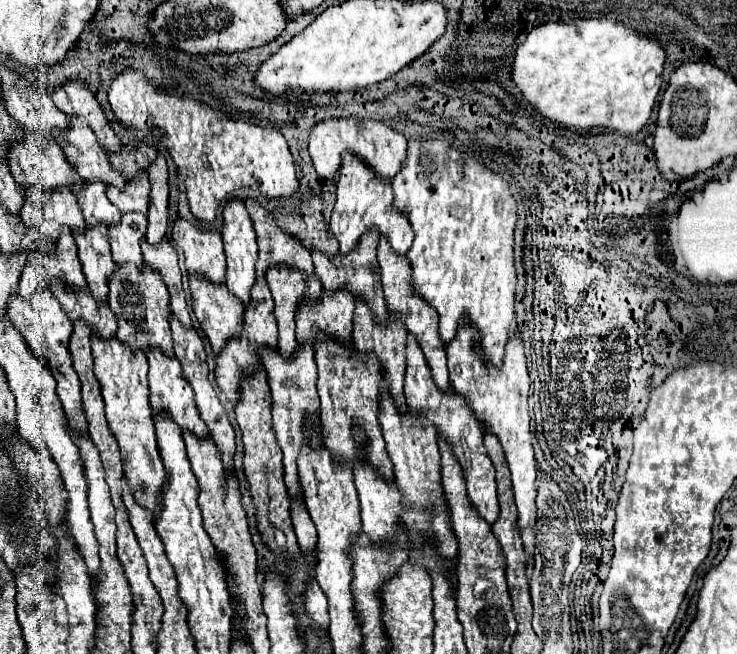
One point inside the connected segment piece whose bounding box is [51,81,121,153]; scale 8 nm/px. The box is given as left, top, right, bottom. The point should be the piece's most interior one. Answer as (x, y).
(72, 98)

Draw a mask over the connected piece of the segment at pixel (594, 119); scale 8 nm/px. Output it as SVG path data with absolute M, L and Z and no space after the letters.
M611 17L551 21L535 27L525 43L517 47L511 81L521 91L523 101L527 101L537 113L541 113L543 119L549 119L551 123L577 131L617 131L631 137L637 135L651 117L651 109L661 87L663 63L665 51L659 41L639 35Z

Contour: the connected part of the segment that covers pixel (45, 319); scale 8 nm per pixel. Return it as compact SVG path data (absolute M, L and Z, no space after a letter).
M43 287L35 293L33 299L23 301L19 295L11 297L9 301L9 321L13 323L13 327L23 335L27 347L31 352L39 357L43 353L43 359L47 359L47 365L57 381L57 395L63 403L63 409L69 417L69 421L73 421L73 429L77 429L77 433L87 433L89 423L85 421L85 413L83 413L83 401L81 401L81 383L79 377L73 369L73 359L69 357L69 337L73 333L73 323L67 319L67 315L63 313L63 309L59 307L57 299L53 297L49 287Z

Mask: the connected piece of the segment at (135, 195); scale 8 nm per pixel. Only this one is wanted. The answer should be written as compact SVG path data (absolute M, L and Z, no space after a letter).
M139 177L137 181L131 181L125 185L125 191L119 189L107 189L107 197L121 209L121 213L139 211L147 215L149 209L149 177Z

